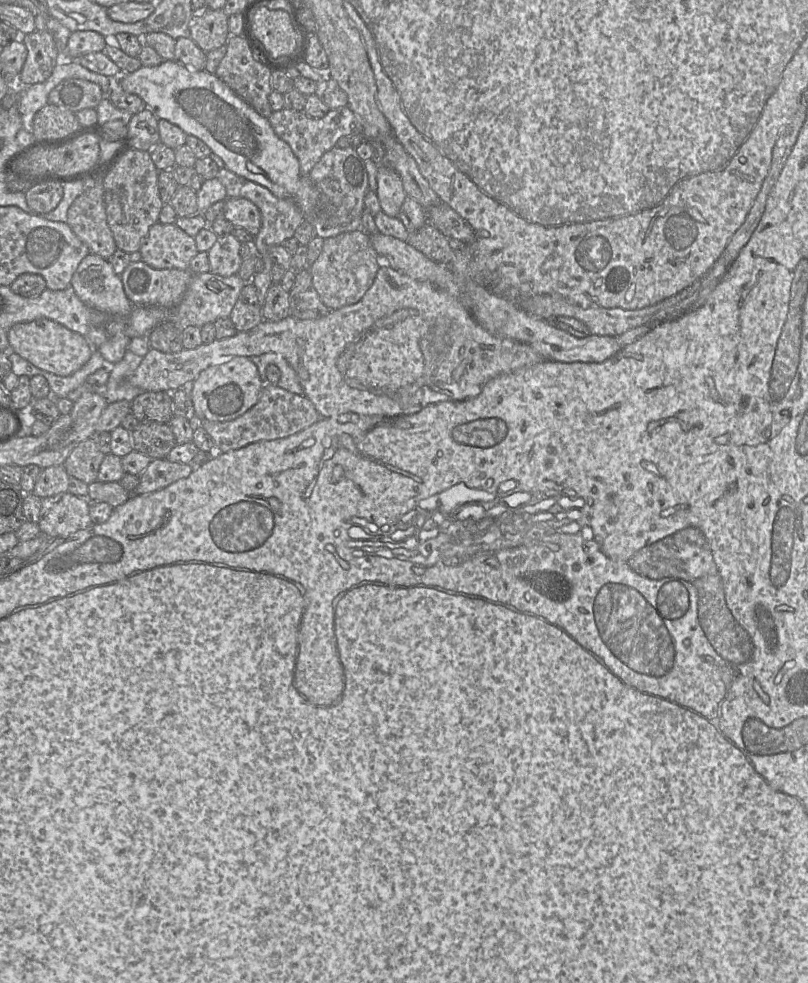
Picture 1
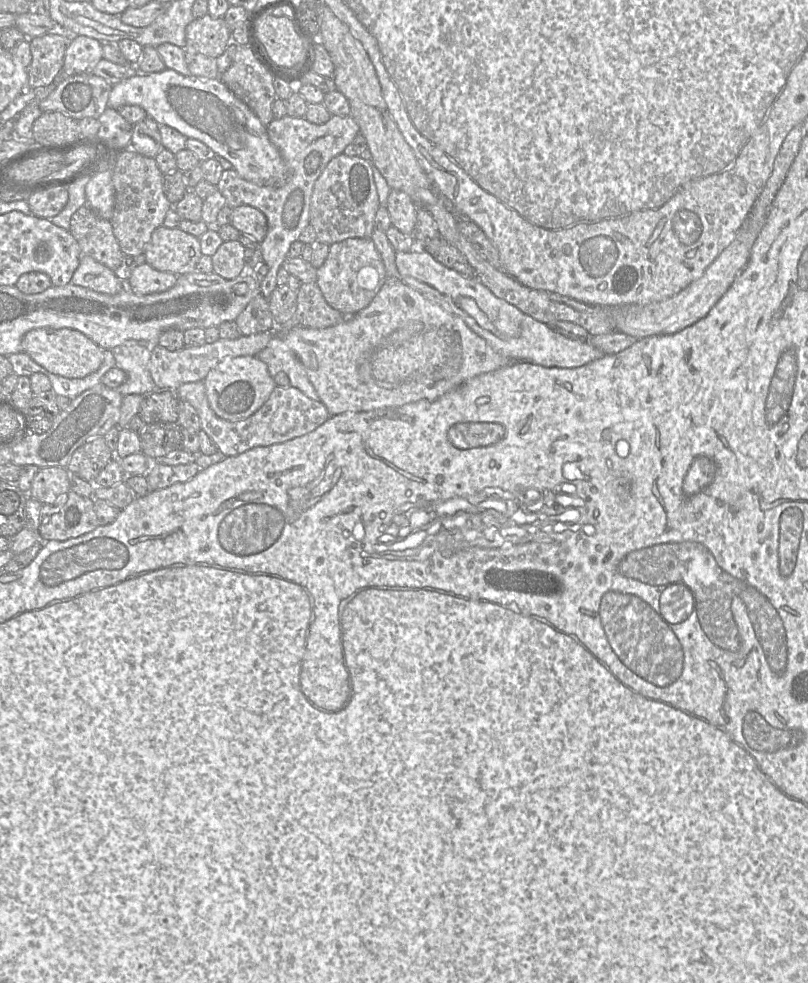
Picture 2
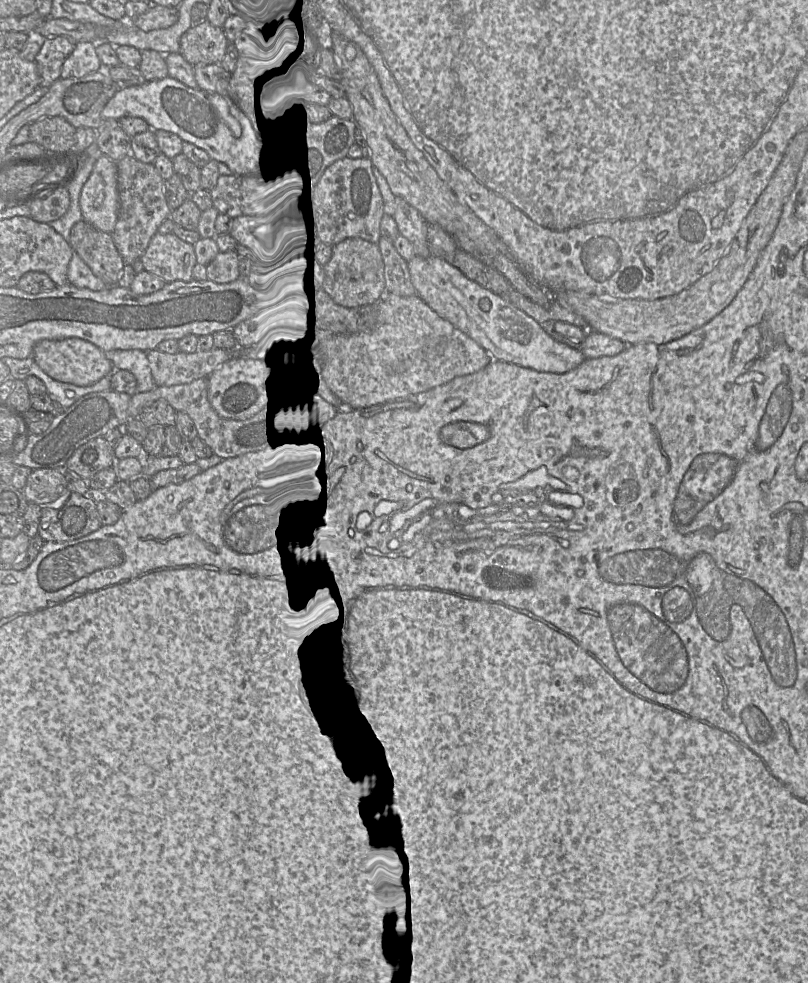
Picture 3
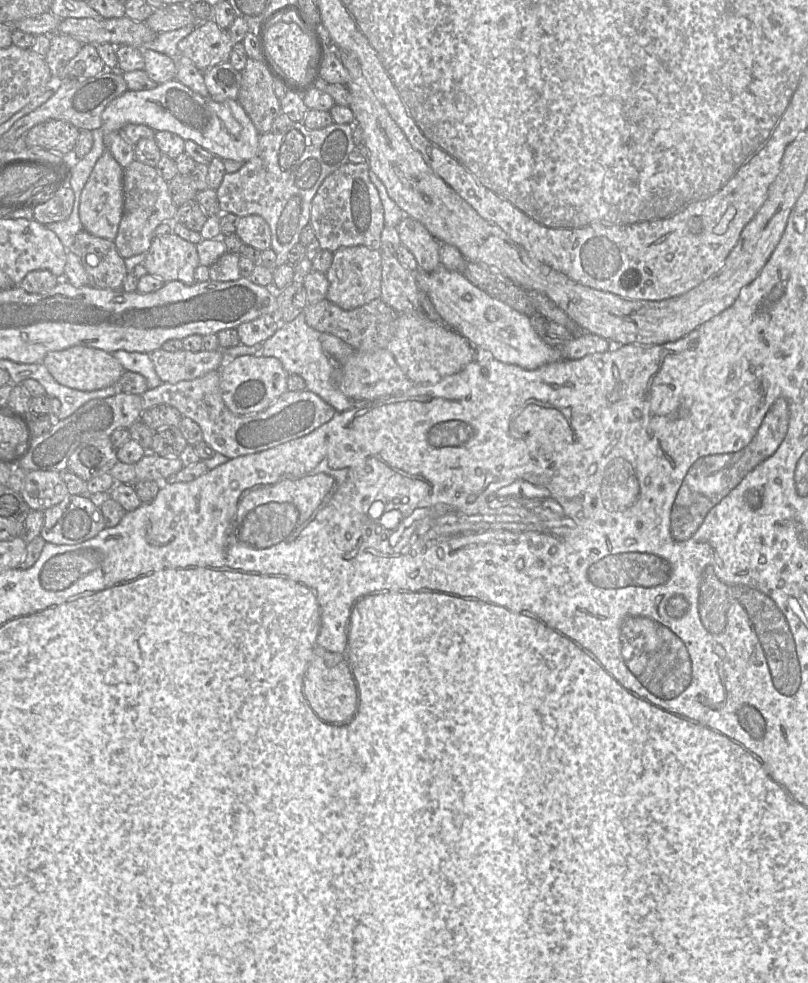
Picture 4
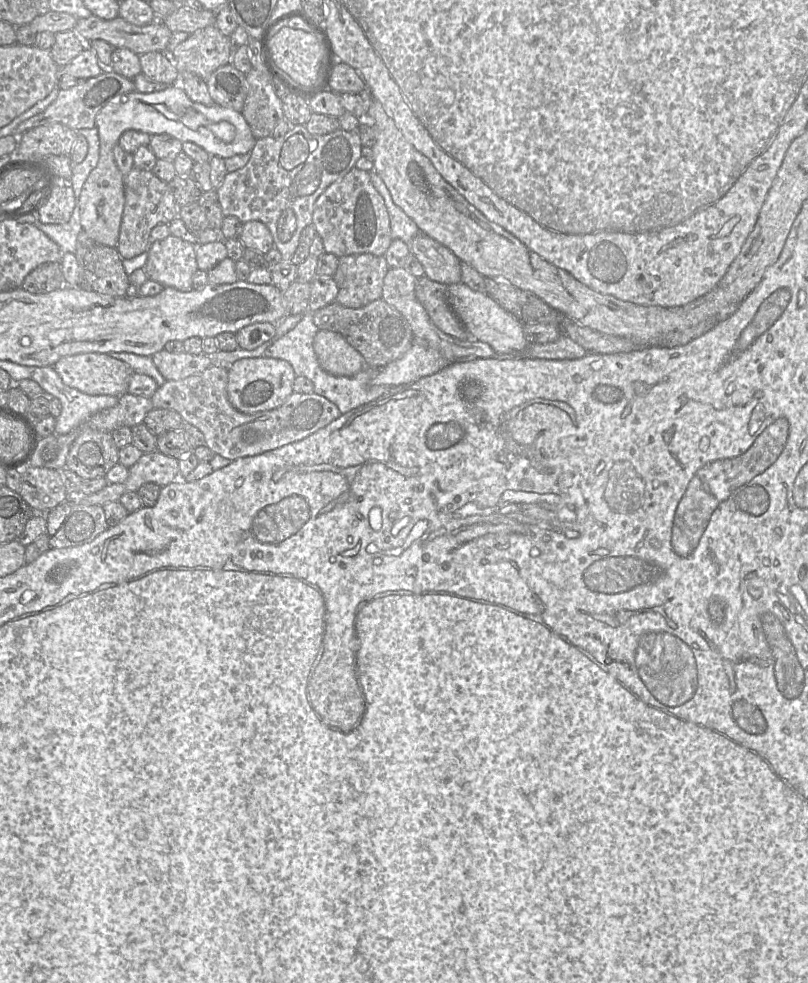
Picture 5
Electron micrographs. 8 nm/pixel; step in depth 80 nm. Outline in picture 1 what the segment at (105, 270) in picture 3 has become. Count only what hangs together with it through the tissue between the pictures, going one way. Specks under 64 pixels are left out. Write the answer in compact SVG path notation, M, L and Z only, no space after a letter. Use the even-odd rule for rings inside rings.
M87 184L85 190L70 205L67 224L85 243L90 253L108 260L117 246L107 223L102 184Z

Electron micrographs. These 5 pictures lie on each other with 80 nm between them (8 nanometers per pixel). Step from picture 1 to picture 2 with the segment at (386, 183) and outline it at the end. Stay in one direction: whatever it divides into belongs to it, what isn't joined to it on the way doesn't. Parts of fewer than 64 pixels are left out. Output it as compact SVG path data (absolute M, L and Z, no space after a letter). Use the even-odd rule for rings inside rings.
M391 189L386 209L390 215L392 226L402 233L413 236L418 207L407 193Z

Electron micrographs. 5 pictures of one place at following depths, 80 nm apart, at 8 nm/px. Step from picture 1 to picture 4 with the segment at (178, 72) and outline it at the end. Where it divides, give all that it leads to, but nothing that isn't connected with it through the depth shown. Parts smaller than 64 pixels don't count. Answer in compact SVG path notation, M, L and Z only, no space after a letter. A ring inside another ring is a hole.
M176 79L150 90L127 90L113 99L101 114L103 136L127 124L144 124L154 131L169 131L191 140L223 160L247 162L258 153L260 134L237 100L215 101L202 96Z

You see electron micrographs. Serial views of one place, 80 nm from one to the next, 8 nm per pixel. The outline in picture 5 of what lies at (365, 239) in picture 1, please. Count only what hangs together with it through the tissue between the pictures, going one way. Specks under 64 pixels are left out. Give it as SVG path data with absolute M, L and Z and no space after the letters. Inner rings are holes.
M362 253L339 257L333 275L338 287L335 302L345 307L359 308L380 299L388 269L384 256Z

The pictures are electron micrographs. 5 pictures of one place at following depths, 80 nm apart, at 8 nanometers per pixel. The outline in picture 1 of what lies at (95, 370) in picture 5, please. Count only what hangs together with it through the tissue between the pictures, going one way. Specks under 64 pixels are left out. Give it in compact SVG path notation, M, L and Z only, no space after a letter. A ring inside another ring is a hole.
M46 318L18 323L8 331L10 350L35 367L58 376L69 376L81 369L91 358L94 346L81 334Z

